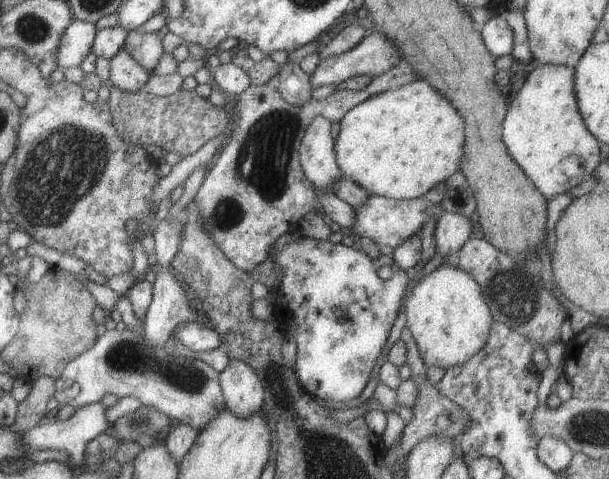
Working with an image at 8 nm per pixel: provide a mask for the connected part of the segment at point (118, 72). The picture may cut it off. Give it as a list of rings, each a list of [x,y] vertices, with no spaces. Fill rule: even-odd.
[[[122,48],[109,59],[109,66],[109,82],[127,92],[141,91],[151,74],[142,69]]]

